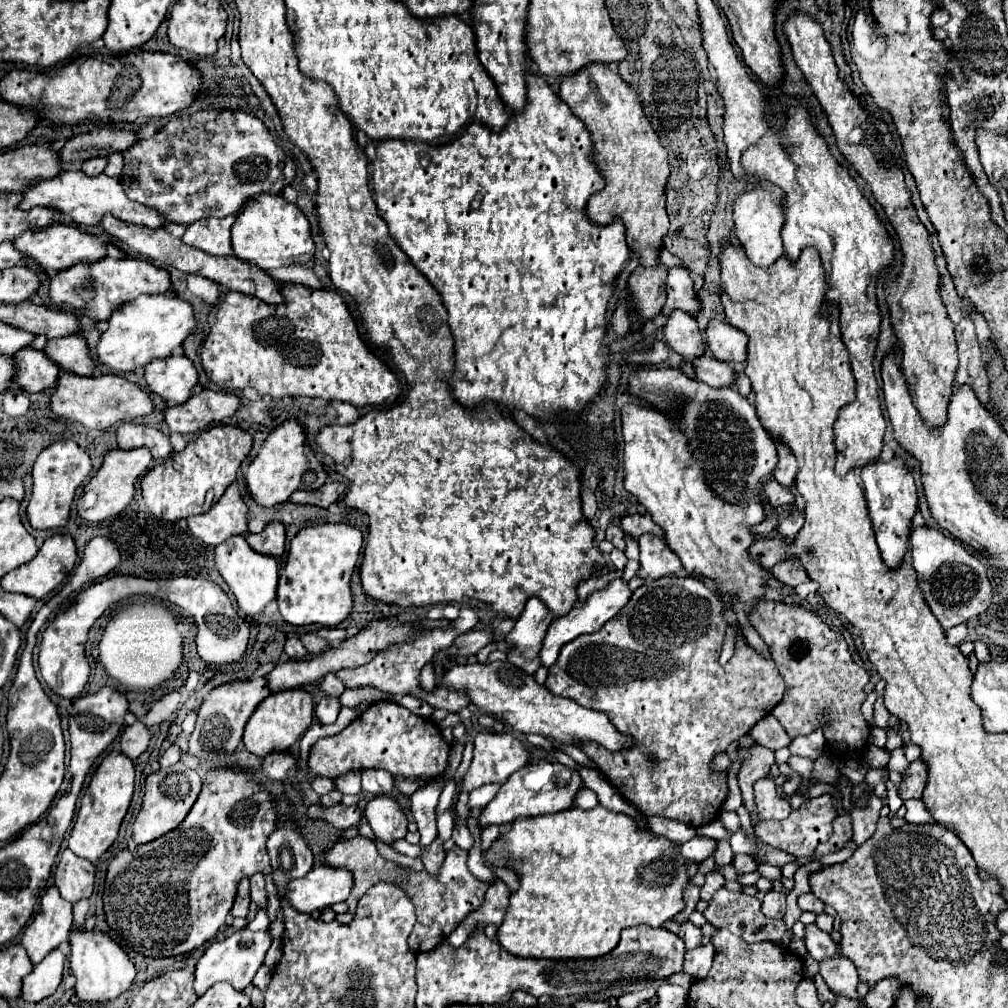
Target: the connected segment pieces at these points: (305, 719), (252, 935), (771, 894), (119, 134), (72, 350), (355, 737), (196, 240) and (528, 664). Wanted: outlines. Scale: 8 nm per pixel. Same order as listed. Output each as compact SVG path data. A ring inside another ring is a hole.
M298 687L298 689L290 689L290 691L270 693L256 707L256 713L246 723L242 743L250 753L254 753L258 757L266 757L274 749L286 751L306 733L306 729L312 723L312 715L314 715L314 701L312 701L312 695L308 691Z
M242 929L238 933L232 933L224 941L214 941L196 965L196 981L194 981L196 995L198 997L204 995L206 989L218 981L226 981L234 989L244 991L252 983L252 977L256 975L258 967L262 965L264 955L270 949L270 943L272 943L272 939L266 931L250 931L250 929Z
M768 891L762 901L762 913L766 917L782 919L786 913L786 895L782 891Z
M92 129L78 137L72 137L60 151L62 163L86 161L92 157L108 157L112 153L122 153L138 143L134 131L128 129Z
M80 335L72 337L62 337L62 339L50 339L46 349L48 357L56 361L66 373L76 373L76 375L86 375L94 377L96 375L96 361L90 355L88 343Z
M376 701L372 703L366 711L362 711L344 731L332 737L324 737L314 743L314 748L310 751L308 766L312 777L336 778L348 771L362 771L362 769L384 769L390 771L392 775L402 775L402 777L438 777L446 765L448 765L448 751L450 745L442 739L440 729L410 713L406 707L394 703L394 701Z
M234 215L224 219L200 219L188 225L182 241L190 247L196 247L210 255L232 255L230 245L230 227L236 221ZM214 243L214 245L202 245Z
M530 597L522 617L514 623L514 629L506 635L508 661L526 673L536 673L540 667L540 649L546 629L552 623L552 613L538 597Z

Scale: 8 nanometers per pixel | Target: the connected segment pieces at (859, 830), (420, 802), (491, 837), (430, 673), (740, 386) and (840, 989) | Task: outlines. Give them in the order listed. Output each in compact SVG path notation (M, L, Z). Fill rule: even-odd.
M870 797L870 805L866 805L866 809L854 809L854 807L850 809L856 845L862 845L864 841L868 841L874 835L876 821L880 817L880 809L882 809L880 797Z
M436 781L430 783L428 787L418 789L410 799L412 799L412 813L418 825L418 831L422 835L420 845L426 847L430 841L436 839L436 805L440 799L440 793L444 789L446 781Z
M478 825L478 829L480 829L480 845L482 845L482 851L486 853L492 847L492 843L500 837L500 827L496 827L496 825L480 827Z
M430 661L430 663L426 663L426 665L422 667L420 683L422 683L422 687L424 687L426 691L434 689L434 685L436 685L436 677L434 677L434 661Z
M738 371L736 373L736 391L742 395L742 397L748 397L750 395L750 391L752 391L752 387L750 387L750 381L748 381L748 377L746 377L746 373L744 371Z
M840 951L836 957L828 957L820 963L820 975L830 987L834 995L842 995L848 999L860 999L856 987L858 987L858 971L854 963L844 957Z

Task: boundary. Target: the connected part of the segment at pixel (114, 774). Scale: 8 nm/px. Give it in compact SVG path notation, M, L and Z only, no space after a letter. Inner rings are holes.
M120 751L108 753L102 759L102 763L98 765L98 769L94 771L90 785L84 789L82 805L80 805L74 829L70 833L70 839L68 839L68 847L78 857L96 863L108 851L108 847L116 841L120 823L132 801L132 793L134 793L134 763L132 763L132 759L128 759Z

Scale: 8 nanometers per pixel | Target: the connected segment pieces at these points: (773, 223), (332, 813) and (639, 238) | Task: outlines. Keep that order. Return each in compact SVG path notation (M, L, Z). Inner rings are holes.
M770 181L754 183L746 193L742 193L734 201L736 237L744 245L750 261L760 267L768 267L778 257L784 255L784 245L782 245L782 237L780 237L780 231L784 225L784 203L786 203L786 195L782 193L780 187L772 185Z
M310 805L308 807L308 817L312 819L324 819L330 825L334 825L336 829L344 831L348 827L356 827L362 818L363 811L358 805L344 806L334 805L334 807L320 807L320 805Z
M598 63L598 69L582 69L564 77L560 99L586 125L594 145L594 163L606 179L606 187L594 193L586 203L588 219L594 221L594 225L608 225L614 217L622 219L626 227L626 243L636 251L638 263L644 267L656 267L662 239L668 233L664 185L670 169L668 151L662 147L650 121L642 113L638 95L616 71Z

